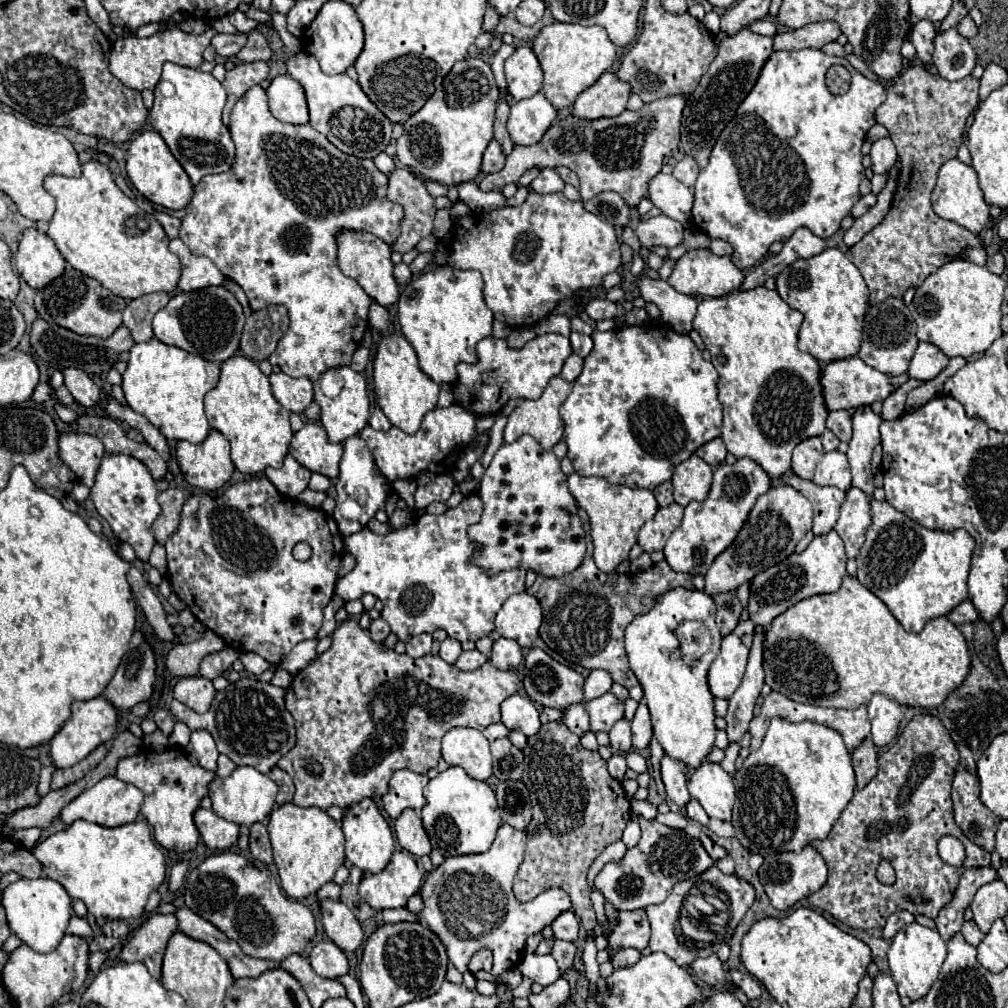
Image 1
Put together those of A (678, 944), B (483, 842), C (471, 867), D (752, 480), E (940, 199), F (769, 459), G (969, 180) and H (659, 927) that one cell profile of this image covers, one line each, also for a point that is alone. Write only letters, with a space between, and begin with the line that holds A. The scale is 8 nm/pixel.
A H
B
C
D
E G
F

